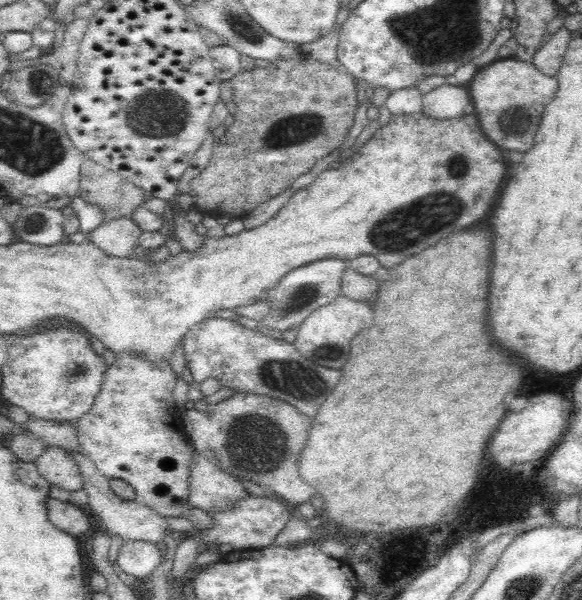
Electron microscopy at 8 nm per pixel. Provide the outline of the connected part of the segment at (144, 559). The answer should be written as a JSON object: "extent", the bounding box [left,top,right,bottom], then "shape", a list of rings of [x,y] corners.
{"extent":[117,540,165,580],"shape":[[[145,540],[125,542],[117,558],[121,570],[137,580],[151,576],[163,564],[161,560],[165,560],[165,552],[157,544]]]}

